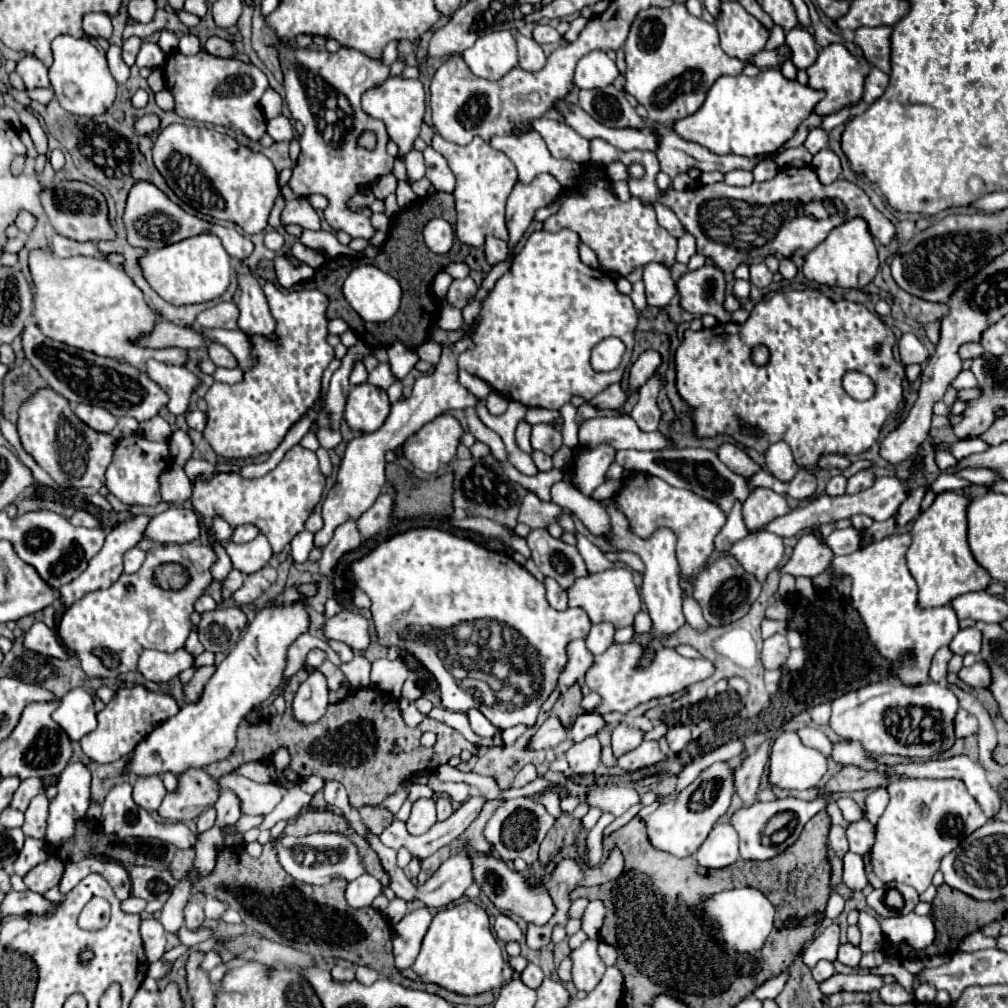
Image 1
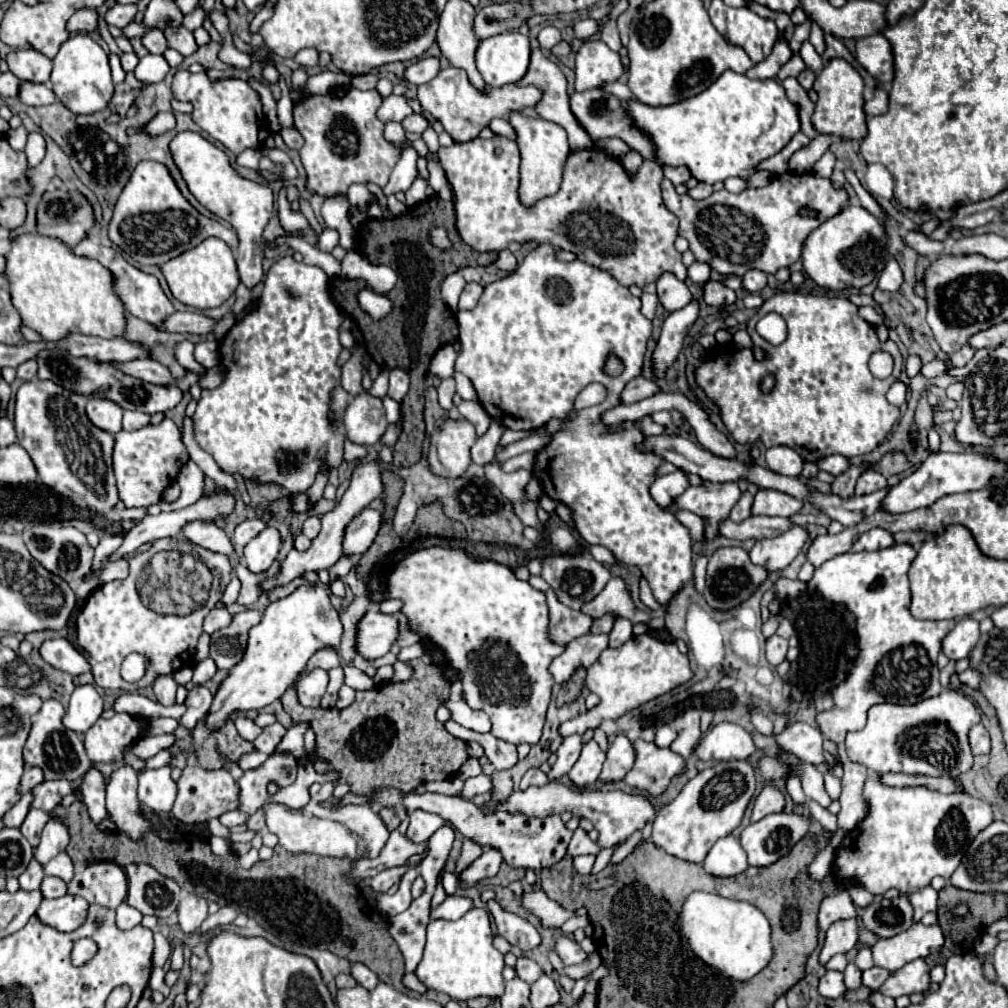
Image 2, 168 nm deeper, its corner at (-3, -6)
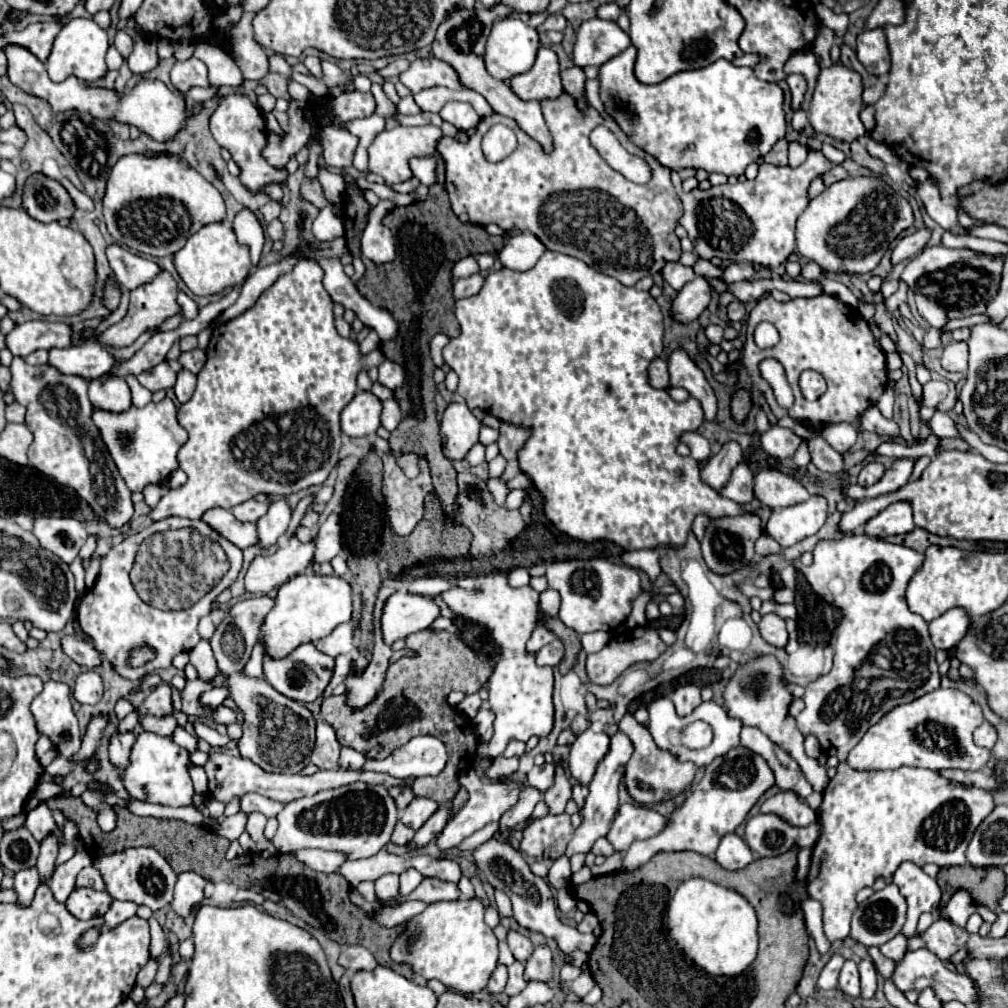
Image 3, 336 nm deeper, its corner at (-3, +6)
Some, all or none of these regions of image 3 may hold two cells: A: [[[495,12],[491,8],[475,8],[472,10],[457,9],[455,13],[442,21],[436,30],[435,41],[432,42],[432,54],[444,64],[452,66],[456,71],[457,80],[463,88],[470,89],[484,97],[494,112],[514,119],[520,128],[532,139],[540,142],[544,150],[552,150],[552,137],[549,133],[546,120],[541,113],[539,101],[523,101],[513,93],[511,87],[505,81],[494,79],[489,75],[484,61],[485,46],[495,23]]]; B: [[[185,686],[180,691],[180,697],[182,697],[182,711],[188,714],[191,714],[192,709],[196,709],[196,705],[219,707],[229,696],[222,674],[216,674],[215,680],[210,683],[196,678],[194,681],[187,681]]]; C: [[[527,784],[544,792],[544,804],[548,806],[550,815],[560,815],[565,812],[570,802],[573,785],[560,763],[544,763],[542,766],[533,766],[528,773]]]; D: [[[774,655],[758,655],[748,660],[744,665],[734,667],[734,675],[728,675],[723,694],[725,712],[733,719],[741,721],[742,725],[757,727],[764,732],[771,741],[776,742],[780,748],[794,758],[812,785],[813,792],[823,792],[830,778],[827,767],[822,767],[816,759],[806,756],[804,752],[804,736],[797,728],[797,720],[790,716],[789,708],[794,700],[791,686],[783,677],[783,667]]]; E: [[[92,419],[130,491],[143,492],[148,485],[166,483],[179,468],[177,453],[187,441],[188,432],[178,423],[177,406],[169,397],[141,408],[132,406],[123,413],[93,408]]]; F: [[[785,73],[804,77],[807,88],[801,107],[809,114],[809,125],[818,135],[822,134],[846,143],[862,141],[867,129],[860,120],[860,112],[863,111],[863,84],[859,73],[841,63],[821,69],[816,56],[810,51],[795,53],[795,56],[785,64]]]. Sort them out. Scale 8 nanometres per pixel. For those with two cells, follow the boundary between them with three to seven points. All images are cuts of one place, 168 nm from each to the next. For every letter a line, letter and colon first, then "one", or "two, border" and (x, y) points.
A: one
B: two, border (224, 686), (217, 685), (206, 689), (198, 697), (201, 703)
C: two, border (555, 764), (553, 782), (545, 792)
D: one
E: one
F: two, border (821, 69), (817, 74), (816, 83), (813, 88), (808, 109), (809, 113)

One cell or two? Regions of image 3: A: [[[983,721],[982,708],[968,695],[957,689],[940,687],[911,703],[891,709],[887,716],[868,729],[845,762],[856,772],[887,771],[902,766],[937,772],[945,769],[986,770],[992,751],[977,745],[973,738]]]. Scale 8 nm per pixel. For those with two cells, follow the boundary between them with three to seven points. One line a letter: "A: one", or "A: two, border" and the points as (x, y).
A: one

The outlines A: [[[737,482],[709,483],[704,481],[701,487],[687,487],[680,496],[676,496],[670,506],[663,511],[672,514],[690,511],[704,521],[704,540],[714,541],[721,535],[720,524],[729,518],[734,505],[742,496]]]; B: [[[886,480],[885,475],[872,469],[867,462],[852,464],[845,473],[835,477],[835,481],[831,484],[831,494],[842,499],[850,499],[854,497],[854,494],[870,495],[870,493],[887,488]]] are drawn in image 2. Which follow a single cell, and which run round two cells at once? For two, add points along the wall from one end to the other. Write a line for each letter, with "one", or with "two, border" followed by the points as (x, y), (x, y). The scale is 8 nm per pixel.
A: one
B: two, border (869, 466), (857, 477), (854, 486), (855, 493)

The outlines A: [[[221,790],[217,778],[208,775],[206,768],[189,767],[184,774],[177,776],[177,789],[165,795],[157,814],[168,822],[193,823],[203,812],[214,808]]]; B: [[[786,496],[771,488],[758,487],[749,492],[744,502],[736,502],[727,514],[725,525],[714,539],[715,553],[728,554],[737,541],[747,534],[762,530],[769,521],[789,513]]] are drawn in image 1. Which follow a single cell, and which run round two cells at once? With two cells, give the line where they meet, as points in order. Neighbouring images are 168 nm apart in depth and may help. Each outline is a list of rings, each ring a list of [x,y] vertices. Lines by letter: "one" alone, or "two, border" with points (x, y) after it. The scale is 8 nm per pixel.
A: one
B: two, border (742, 502), (741, 516), (746, 528), (750, 532)

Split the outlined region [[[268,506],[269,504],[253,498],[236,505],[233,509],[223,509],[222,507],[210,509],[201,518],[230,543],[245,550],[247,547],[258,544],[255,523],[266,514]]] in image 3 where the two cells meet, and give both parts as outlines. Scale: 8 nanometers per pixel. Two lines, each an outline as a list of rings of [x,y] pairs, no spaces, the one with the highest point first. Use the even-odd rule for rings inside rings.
[[[254,498],[236,505],[231,509],[234,517],[241,522],[256,523],[268,511],[269,504],[256,501]]]
[[[216,507],[204,513],[201,517],[212,529],[215,529],[234,543],[236,547],[245,550],[247,547],[258,544],[257,525],[250,522],[241,522],[234,517],[231,509]]]

